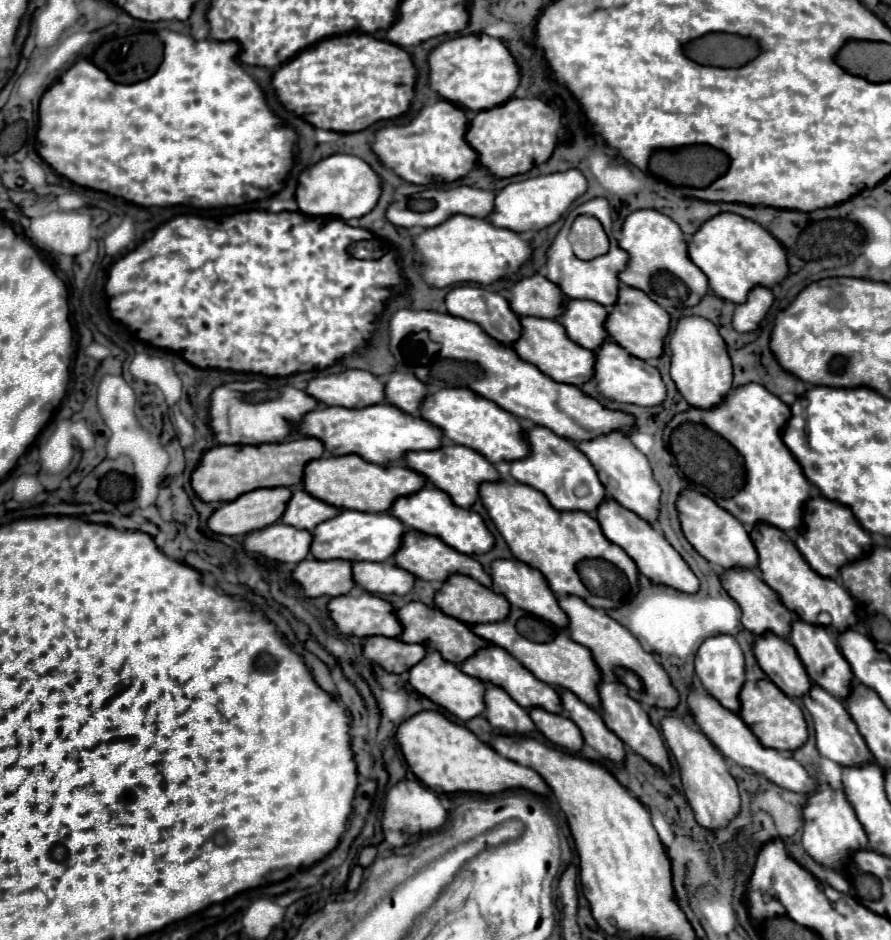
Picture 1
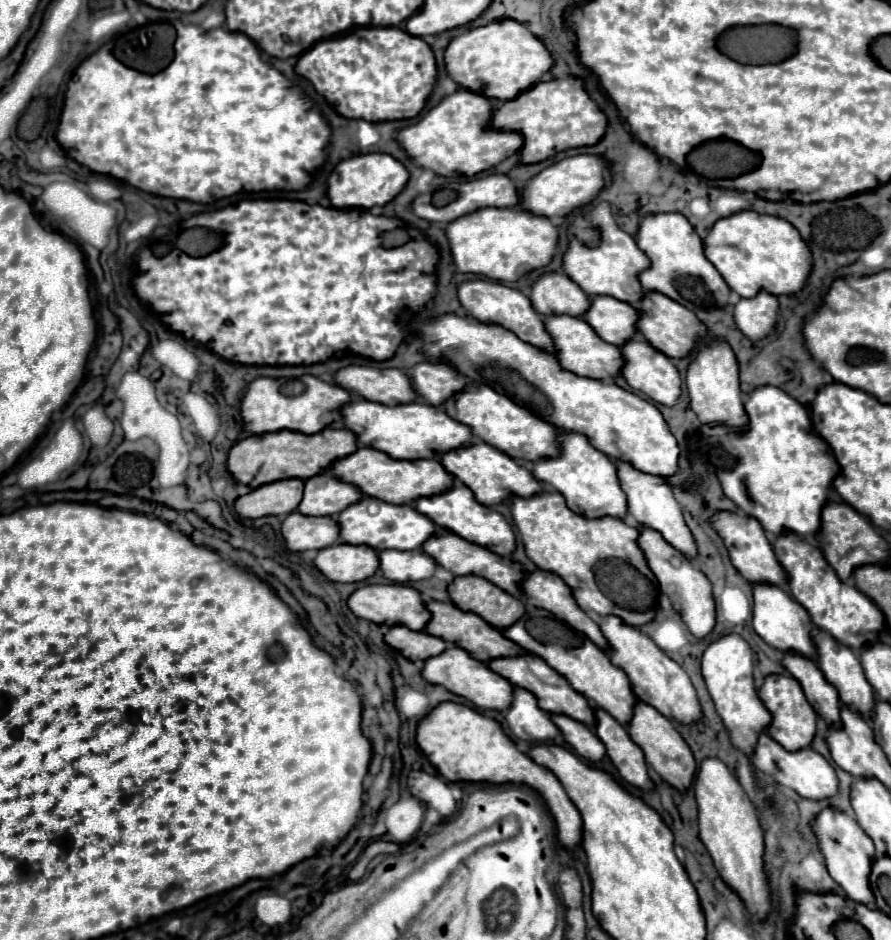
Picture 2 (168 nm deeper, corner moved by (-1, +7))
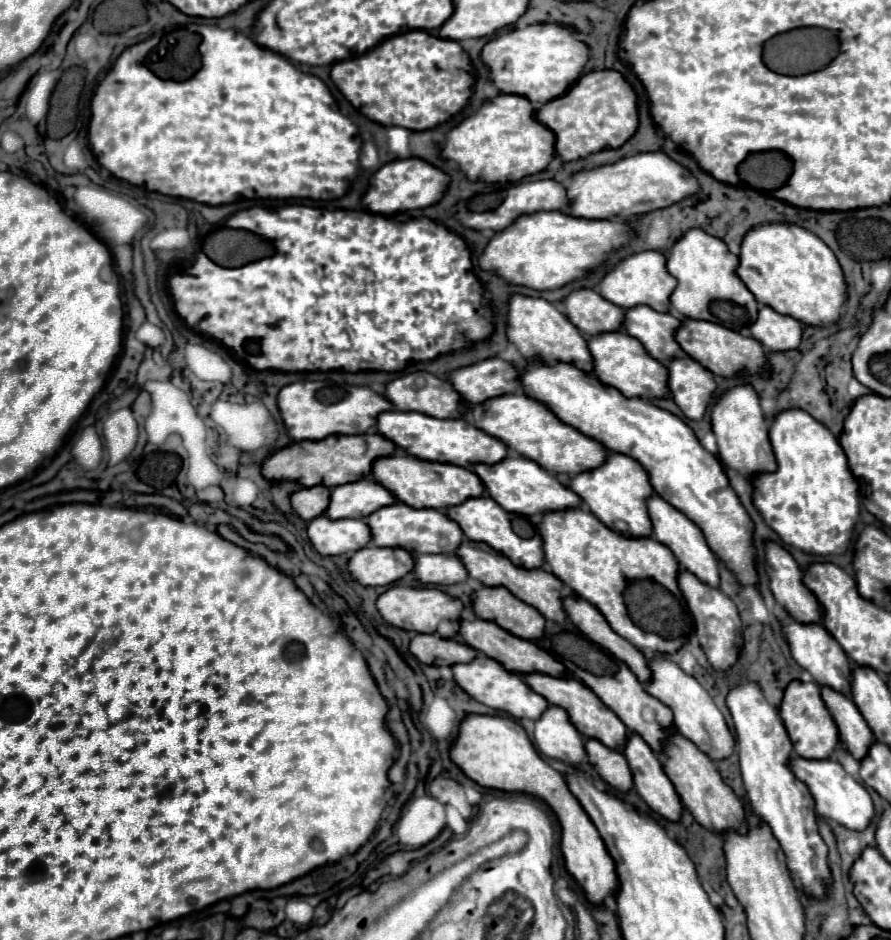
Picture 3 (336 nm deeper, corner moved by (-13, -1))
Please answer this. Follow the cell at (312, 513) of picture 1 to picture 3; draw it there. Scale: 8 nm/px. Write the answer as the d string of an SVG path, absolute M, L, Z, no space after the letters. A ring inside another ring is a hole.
M365 477L361 481L335 487L331 491L331 503L325 515L329 519L363 519L381 507L393 505L395 501L397 499L391 491L387 491L373 477Z

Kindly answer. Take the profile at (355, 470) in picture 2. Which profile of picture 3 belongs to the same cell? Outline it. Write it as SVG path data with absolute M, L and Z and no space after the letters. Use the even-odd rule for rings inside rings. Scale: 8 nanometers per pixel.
M405 453L377 459L373 465L373 477L383 487L387 487L401 503L407 503L415 509L423 509L423 507L449 509L449 507L461 505L471 497L481 497L485 493L485 485L481 483L481 479L477 479L473 471L459 465L451 465L451 463L423 461Z

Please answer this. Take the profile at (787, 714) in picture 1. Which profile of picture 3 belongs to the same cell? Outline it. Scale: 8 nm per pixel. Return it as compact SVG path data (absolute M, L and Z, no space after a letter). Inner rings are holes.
M791 681L783 703L779 707L779 715L787 727L787 733L793 741L795 753L805 757L805 759L829 759L835 745L839 743L839 733L837 733L837 725L829 713L829 709L825 707L823 699L821 699L821 687L811 681L811 683L803 683L803 681Z

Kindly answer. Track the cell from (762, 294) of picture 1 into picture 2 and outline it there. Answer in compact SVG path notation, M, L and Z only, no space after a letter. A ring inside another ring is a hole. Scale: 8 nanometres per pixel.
M759 291L755 297L741 299L735 305L735 323L749 339L761 339L777 321L777 307L779 303L775 295Z

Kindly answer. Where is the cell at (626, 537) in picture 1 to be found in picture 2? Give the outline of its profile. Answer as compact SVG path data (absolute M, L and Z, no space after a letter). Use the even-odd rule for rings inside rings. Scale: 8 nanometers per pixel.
M645 525L639 529L637 545L641 547L641 551L645 555L645 561L647 561L649 569L655 573L661 593L669 597L671 605L679 611L679 615L687 623L689 631L695 637L705 637L707 633L711 633L711 629L715 625L715 601L713 601L713 595L711 595L709 579L691 563L691 559L687 555L677 551L657 531L653 531Z

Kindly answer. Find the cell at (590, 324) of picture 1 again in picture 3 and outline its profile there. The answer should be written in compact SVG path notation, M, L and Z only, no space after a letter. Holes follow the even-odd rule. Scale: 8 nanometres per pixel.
M645 305L625 311L623 329L639 339L647 353L661 363L669 363L669 359L675 359L681 353L681 347L675 341L677 327L681 327L681 319L671 313L659 313Z

